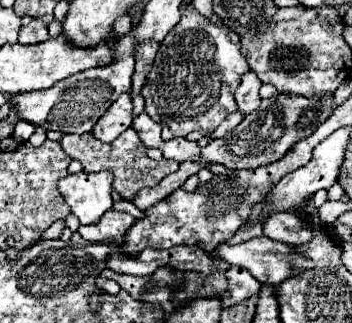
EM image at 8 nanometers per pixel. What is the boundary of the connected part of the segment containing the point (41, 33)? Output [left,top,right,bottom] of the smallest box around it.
[19,19,49,45]

